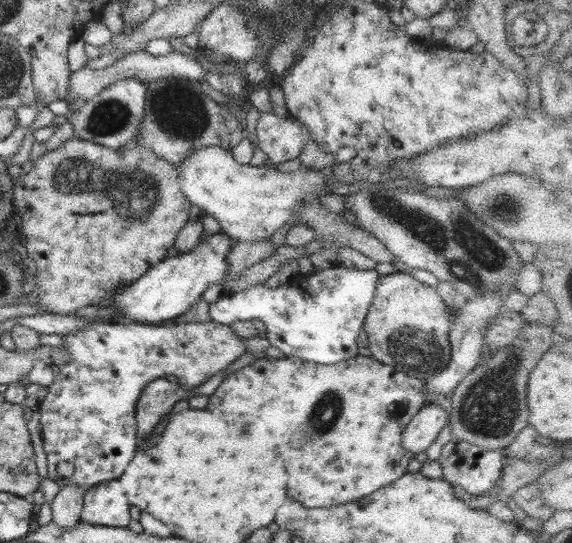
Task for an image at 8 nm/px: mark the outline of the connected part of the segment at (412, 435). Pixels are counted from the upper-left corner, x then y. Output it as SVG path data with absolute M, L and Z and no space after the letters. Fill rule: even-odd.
M437 403L425 405L403 431L402 448L414 456L425 452L436 442L445 425L447 425L447 412L441 408L441 405Z

